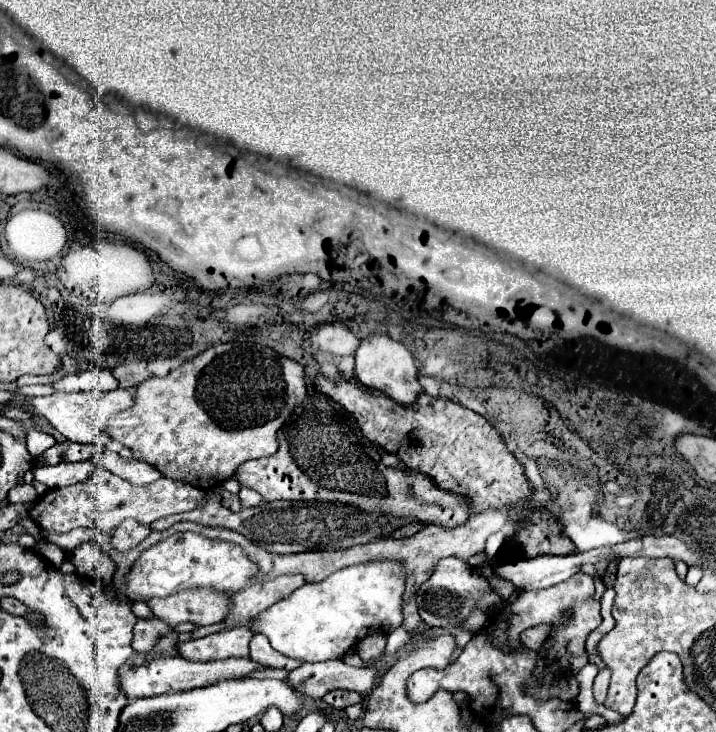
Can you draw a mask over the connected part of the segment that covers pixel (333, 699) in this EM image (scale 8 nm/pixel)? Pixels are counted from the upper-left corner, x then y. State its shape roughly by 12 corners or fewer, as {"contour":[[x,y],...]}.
{"contour":[[332,690],[324,702],[338,710],[362,704],[362,696],[348,690]]}

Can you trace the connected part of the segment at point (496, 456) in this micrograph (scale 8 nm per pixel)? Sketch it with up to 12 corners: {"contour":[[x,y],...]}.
{"contour":[[354,376],[314,386],[370,442],[476,512],[530,494],[480,414],[398,404]]}

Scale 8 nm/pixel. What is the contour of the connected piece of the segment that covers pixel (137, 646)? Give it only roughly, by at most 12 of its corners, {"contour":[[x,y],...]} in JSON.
{"contour":[[158,618],[138,620],[132,648],[150,652],[172,628]]}

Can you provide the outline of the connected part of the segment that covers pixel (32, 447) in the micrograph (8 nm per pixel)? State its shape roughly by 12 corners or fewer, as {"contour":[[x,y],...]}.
{"contour":[[28,430],[26,448],[38,458],[54,446],[54,436]]}

